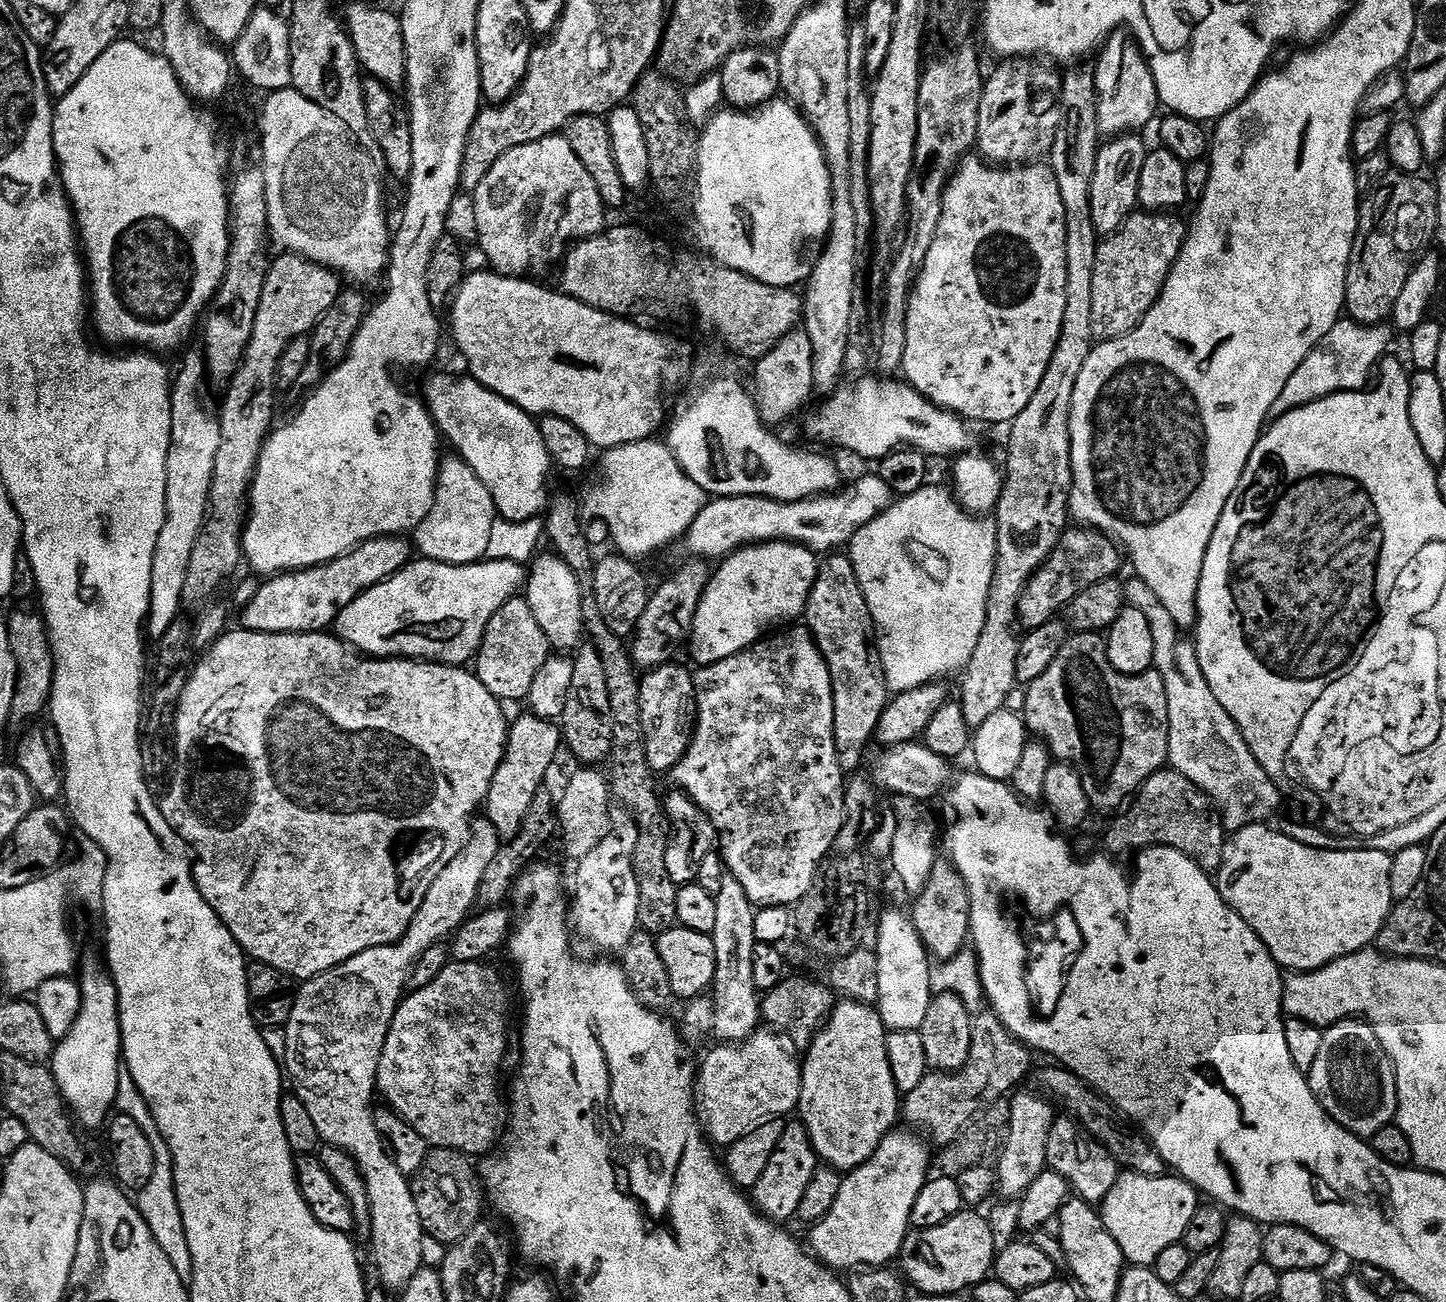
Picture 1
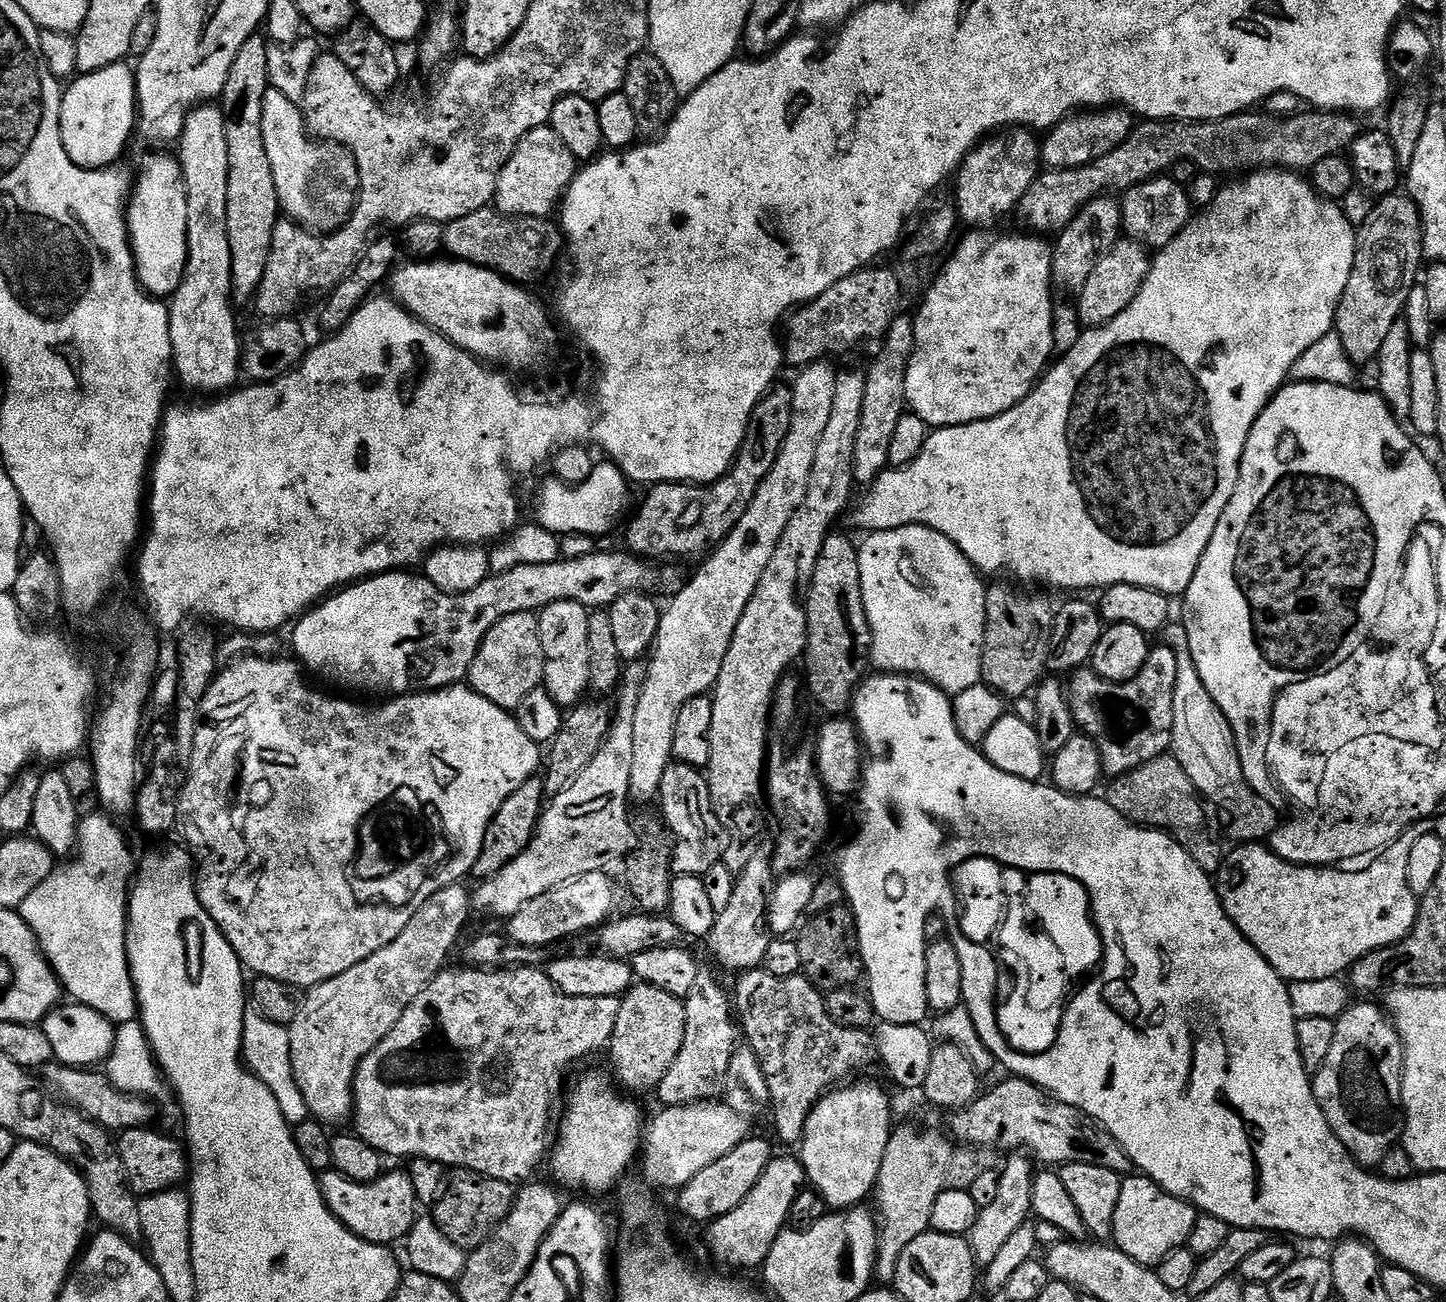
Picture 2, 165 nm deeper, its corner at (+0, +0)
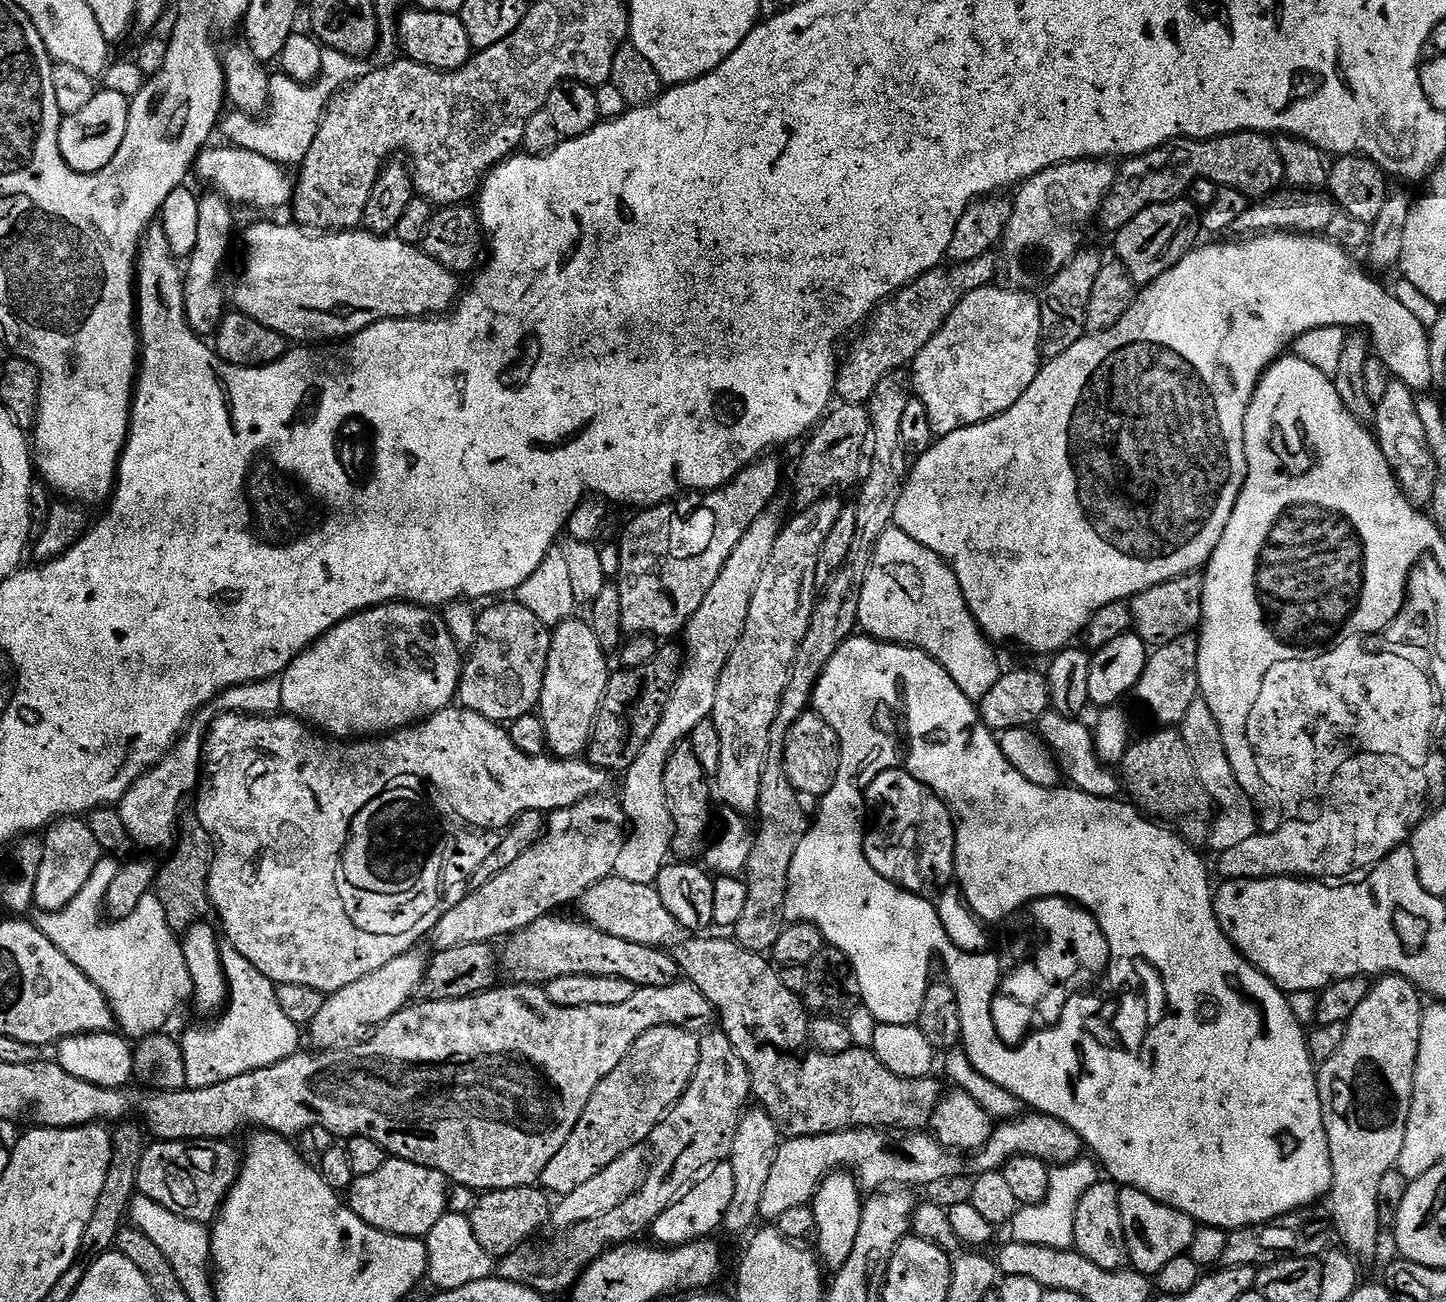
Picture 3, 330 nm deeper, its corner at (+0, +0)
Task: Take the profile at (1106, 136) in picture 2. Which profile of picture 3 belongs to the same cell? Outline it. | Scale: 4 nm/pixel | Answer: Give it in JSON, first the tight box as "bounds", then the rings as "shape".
{"bounds":[1002,159,1118,290],"shape":[[[1111,159],[1071,160],[1058,166],[1050,166],[1034,174],[1019,185],[1017,196],[1012,200],[1012,217],[1004,231],[1002,272],[1008,275],[1007,283],[1016,290],[1036,290],[1047,285],[1085,247],[1084,227],[1100,215],[1100,207],[1116,181],[1118,168]]]}

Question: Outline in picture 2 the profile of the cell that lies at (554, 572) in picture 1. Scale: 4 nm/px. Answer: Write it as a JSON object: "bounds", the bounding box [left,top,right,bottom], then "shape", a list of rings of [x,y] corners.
{"bounds":[538,600,590,710],"shape":[[[563,600],[540,609],[538,634],[542,638],[544,655],[544,682],[542,687],[554,698],[561,709],[568,710],[585,699],[590,682],[589,609],[578,602]]]}

